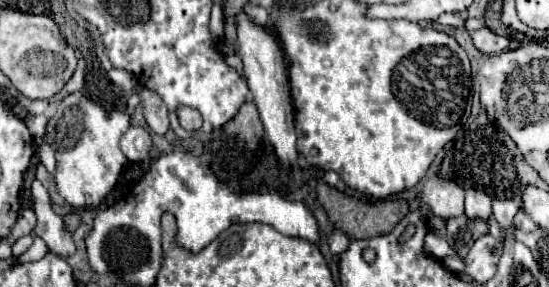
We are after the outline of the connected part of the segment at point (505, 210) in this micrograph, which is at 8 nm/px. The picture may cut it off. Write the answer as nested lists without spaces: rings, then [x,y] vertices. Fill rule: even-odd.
[[[495,199],[493,201],[493,217],[503,229],[513,227],[513,217],[517,215],[519,205],[513,199]]]

